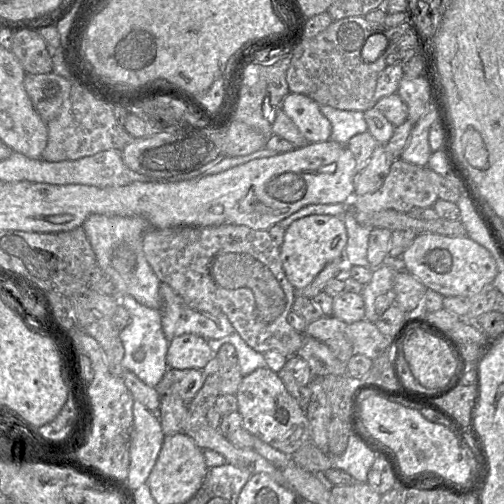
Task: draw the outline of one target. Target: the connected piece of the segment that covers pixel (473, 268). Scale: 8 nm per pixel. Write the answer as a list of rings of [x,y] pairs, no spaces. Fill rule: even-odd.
[[[437,233],[418,234],[402,254],[404,270],[421,281],[428,289],[444,297],[478,294],[493,283],[497,265],[491,253],[468,236],[450,237]]]

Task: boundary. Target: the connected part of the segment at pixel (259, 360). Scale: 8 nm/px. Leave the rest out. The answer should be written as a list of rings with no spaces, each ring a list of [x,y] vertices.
[[[236,331],[220,339],[209,339],[207,340],[207,343],[213,354],[217,353],[219,348],[225,343],[233,345],[236,350],[236,356],[242,377],[250,374],[258,368],[267,367],[263,354],[255,351],[247,345]]]

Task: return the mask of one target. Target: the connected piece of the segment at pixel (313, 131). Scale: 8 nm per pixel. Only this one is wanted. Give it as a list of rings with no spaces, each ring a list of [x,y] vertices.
[[[290,92],[280,108],[308,143],[318,143],[330,140],[331,134],[331,124],[321,114],[319,106],[308,96]]]

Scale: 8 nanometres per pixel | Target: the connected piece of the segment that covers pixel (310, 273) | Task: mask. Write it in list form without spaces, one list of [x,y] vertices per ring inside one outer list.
[[[312,214],[292,222],[284,232],[279,254],[287,280],[296,290],[308,286],[318,273],[336,258],[342,258],[347,230],[341,216]]]

